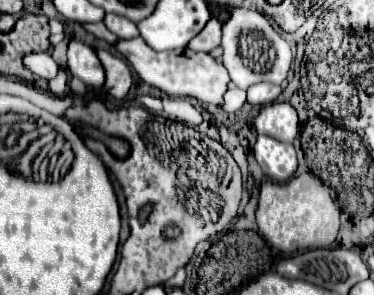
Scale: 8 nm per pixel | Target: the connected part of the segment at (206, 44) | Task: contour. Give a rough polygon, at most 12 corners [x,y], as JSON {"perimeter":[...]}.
{"perimeter":[[210,19],[188,43],[192,51],[210,51],[220,45],[222,23]]}

